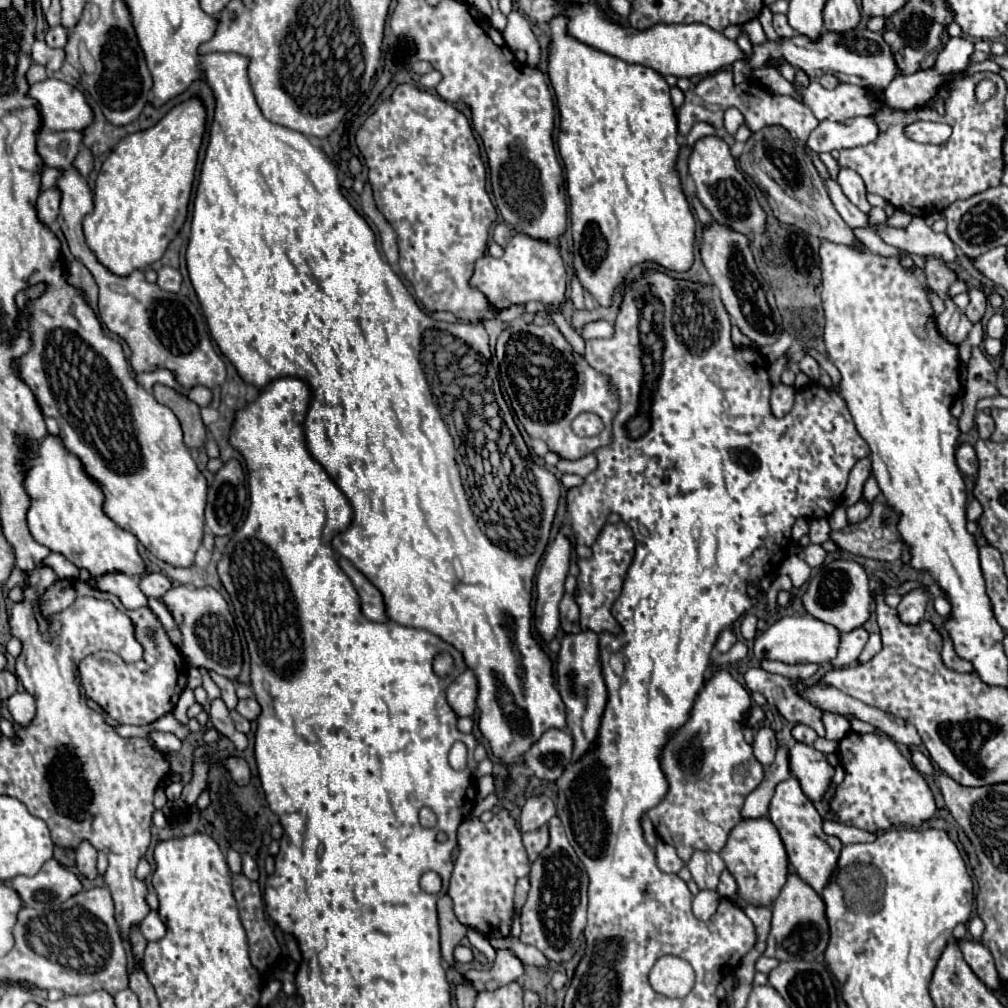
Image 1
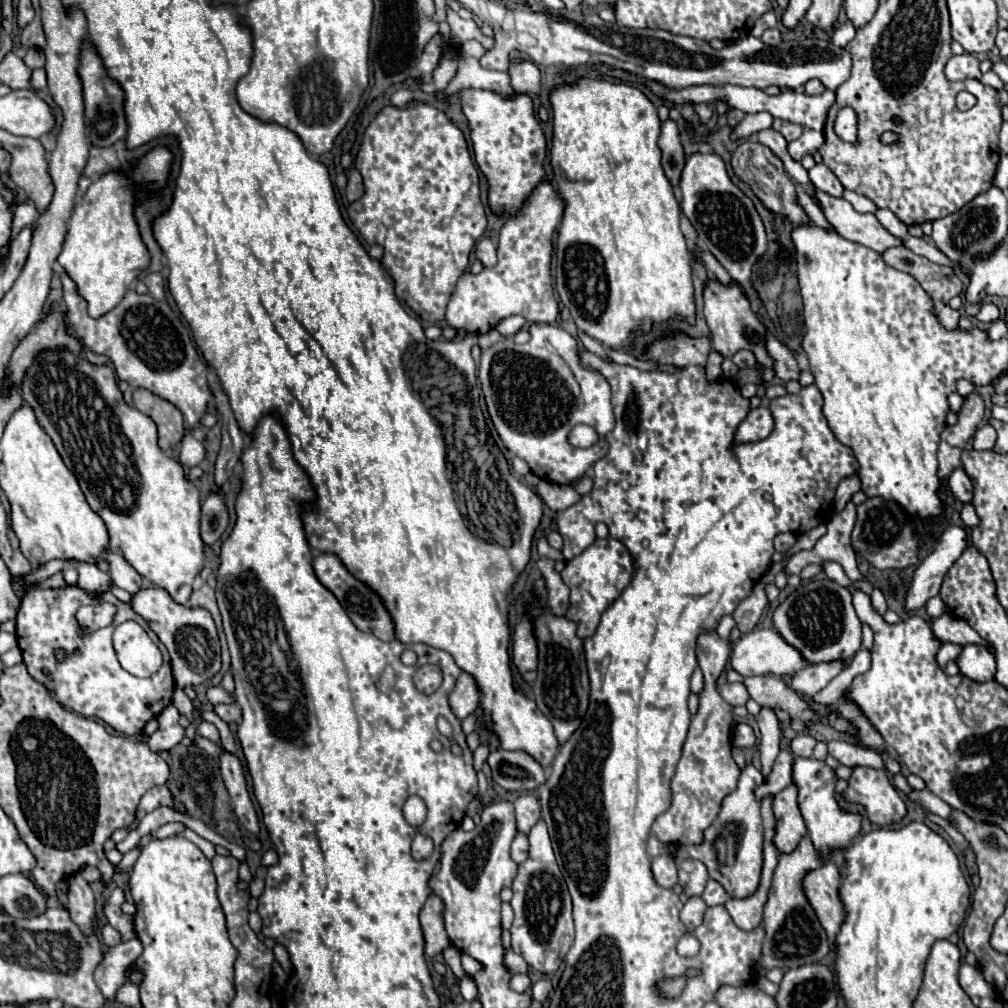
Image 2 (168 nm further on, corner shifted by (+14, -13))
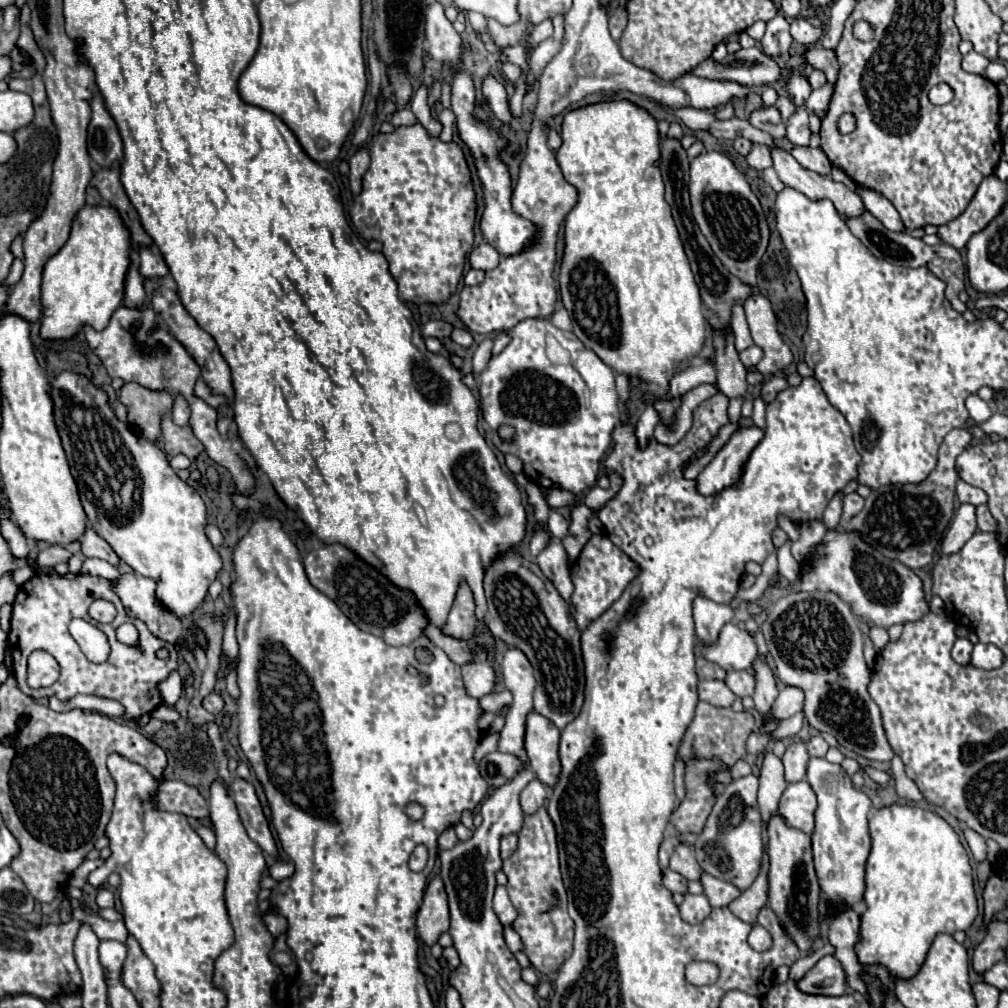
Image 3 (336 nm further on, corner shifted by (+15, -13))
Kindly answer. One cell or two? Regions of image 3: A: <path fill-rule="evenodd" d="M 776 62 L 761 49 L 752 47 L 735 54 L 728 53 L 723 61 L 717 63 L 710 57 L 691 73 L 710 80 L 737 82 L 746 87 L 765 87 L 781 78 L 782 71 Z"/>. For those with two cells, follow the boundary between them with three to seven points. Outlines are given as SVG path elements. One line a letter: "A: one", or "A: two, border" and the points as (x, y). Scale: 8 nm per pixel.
A: one

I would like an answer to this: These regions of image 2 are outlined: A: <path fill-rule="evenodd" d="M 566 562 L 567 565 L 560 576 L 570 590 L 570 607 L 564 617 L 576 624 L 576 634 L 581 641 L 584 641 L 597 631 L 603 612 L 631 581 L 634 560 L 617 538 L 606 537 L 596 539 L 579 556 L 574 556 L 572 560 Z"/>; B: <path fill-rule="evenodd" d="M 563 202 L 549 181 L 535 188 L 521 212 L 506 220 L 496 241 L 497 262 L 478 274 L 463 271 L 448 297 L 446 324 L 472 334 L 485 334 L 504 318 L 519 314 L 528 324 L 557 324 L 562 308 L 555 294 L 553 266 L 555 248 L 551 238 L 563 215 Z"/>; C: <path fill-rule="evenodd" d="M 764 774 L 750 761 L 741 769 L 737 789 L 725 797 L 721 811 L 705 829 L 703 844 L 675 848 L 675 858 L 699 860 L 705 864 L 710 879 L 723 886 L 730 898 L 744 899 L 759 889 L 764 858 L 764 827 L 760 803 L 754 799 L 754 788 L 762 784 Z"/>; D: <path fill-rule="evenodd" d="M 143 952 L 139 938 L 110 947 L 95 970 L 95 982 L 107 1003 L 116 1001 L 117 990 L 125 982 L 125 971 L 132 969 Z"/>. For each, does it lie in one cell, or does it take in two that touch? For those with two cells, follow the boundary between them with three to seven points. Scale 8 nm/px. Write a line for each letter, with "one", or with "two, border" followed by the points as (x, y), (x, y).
A: one
B: one
C: one
D: one

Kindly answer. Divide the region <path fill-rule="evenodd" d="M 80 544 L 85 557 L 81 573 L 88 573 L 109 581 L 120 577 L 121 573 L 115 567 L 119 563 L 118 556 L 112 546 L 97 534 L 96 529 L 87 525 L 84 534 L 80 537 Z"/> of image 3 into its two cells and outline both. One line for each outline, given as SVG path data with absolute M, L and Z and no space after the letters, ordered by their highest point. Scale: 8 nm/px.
M87 525L84 534L80 537L80 544L82 544L82 554L84 554L85 559L88 558L100 558L102 560L107 560L109 564L118 565L118 556L112 546L100 537L96 529L92 526Z
M95 557L84 559L81 573L88 573L91 576L102 577L109 581L116 580L121 574L115 565L109 564L107 560Z

